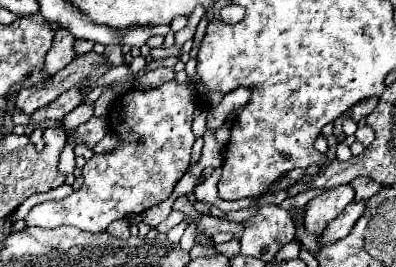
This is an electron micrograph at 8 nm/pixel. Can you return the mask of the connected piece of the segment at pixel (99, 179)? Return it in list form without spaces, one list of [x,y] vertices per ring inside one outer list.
[[[178,81],[120,95],[110,109],[109,120],[112,132],[122,139],[122,147],[112,153],[95,154],[82,169],[84,185],[66,199],[34,205],[26,215],[26,225],[42,229],[72,225],[88,233],[102,233],[112,221],[138,215],[168,199],[191,162],[195,109],[194,87]]]

